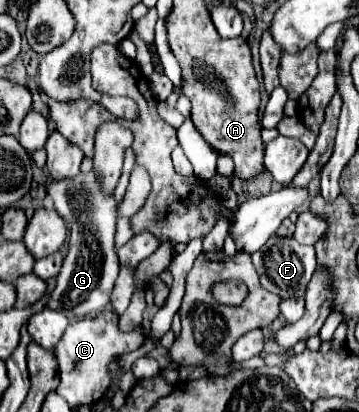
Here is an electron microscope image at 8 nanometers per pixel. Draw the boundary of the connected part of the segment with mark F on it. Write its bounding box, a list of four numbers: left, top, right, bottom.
[252,237,316,299]

